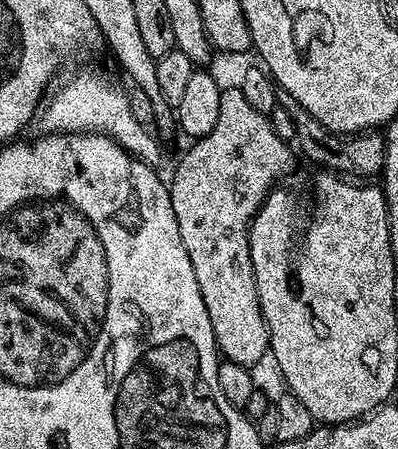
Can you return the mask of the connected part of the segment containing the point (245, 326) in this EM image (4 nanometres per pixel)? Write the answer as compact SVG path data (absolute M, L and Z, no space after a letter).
M226 87L219 98L219 118L211 134L190 143L185 157L173 172L173 181L170 179L167 184L171 210L175 210L175 222L179 222L179 238L183 238L183 250L187 250L187 258L191 258L191 270L195 270L195 282L199 282L199 294L203 294L203 306L207 306L211 318L217 351L224 359L246 366L254 366L264 356L266 359L269 352L269 331L265 329L261 307L257 305L249 227L266 196L273 191L275 182L284 181L281 179L293 168L294 149L289 149L284 138L277 136L269 119L266 113L247 106L247 98L243 98L240 87Z

